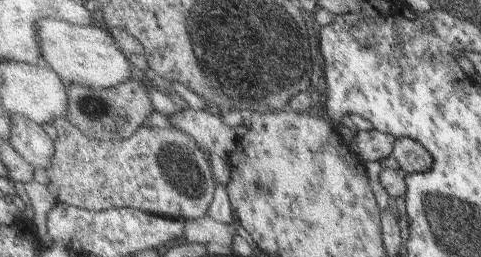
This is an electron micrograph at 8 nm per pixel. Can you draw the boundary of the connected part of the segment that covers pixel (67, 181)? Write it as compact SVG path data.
M55 117L51 122L56 130L56 139L53 141L56 150L47 173L51 179L49 191L59 202L96 212L135 208L178 220L196 220L207 217L220 192L217 176L210 162L211 154L203 150L189 135L174 130L172 126L164 129L141 126L133 137L111 140L89 137L64 117Z

